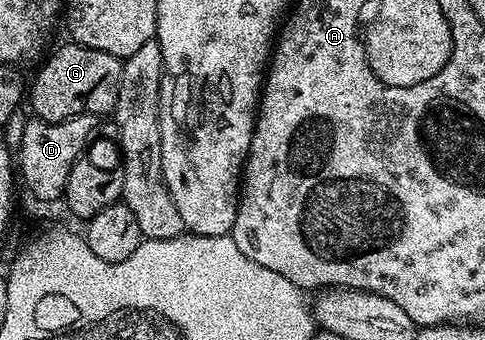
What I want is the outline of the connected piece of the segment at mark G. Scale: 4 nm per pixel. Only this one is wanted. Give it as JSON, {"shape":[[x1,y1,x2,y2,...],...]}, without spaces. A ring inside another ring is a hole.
{"shape":[[65,41,51,55,40,64,42,67,38,69,37,76,33,83,31,79,27,87,27,103,36,118,48,123,62,123,80,115,108,116,115,109,121,84,122,60,111,53,103,53,72,41]]}

